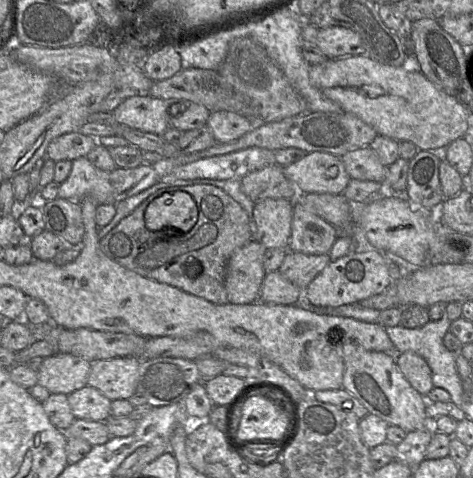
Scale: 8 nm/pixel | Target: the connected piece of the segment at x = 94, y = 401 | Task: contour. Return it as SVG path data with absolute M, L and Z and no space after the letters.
M88 385L69 394L68 402L76 419L105 422L111 416L112 401Z

